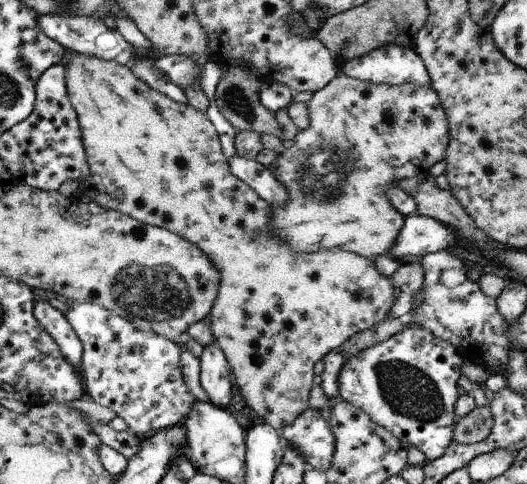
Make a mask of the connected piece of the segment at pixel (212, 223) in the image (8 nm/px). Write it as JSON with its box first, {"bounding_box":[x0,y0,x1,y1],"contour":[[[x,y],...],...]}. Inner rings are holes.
{"bounding_box":[63,52,397,431],"contour":[[[75,52],[69,53],[63,64],[67,68],[67,94],[69,94],[69,100],[75,108],[75,112],[78,113],[79,126],[81,126],[81,134],[83,134],[83,148],[85,148],[89,166],[89,176],[80,180],[80,198],[96,202],[103,208],[119,210],[119,212],[128,214],[140,223],[166,228],[187,242],[195,244],[201,252],[205,252],[205,256],[213,262],[213,266],[217,268],[219,278],[221,278],[219,280],[218,298],[215,298],[213,308],[209,312],[211,332],[217,346],[221,348],[221,352],[227,357],[227,362],[231,366],[231,372],[235,375],[235,382],[239,386],[241,395],[247,406],[256,412],[259,418],[264,420],[265,424],[269,424],[273,430],[280,431],[285,426],[293,424],[295,418],[299,418],[310,407],[308,404],[310,390],[313,388],[313,380],[315,380],[313,366],[326,354],[335,351],[354,334],[363,332],[383,321],[389,310],[393,308],[397,296],[395,296],[396,289],[391,278],[383,276],[377,270],[372,258],[365,258],[337,247],[329,250],[317,250],[317,252],[309,254],[309,252],[297,252],[291,246],[284,245],[273,234],[273,228],[271,228],[272,204],[261,198],[243,180],[239,180],[231,174],[231,168],[229,168],[229,162],[227,162],[228,158],[221,152],[219,134],[207,118],[206,113],[190,106],[189,103],[179,104],[179,102],[171,100],[167,94],[151,88],[146,82],[136,78],[128,65],[117,64],[117,62]],[[251,230],[255,230],[260,236],[255,240],[249,238]]]}

